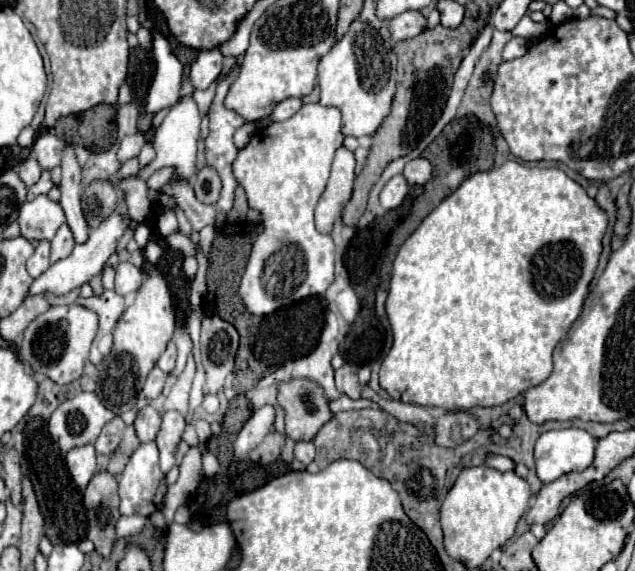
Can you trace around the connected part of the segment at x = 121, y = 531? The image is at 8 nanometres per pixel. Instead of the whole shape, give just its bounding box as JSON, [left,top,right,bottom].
[116,515,148,537]

